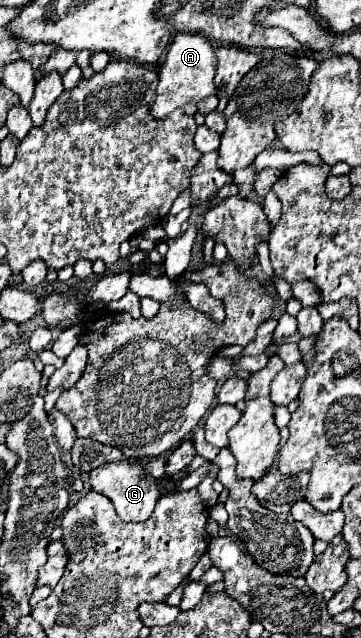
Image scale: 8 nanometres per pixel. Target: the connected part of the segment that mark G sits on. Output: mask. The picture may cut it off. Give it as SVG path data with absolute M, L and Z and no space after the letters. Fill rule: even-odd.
M127 459L107 463L107 465L91 471L89 485L97 493L109 497L117 509L117 515L125 521L147 521L151 517L151 511L155 509L157 499L161 497L161 493L157 489L157 479L151 475L145 475L145 465L129 463Z

